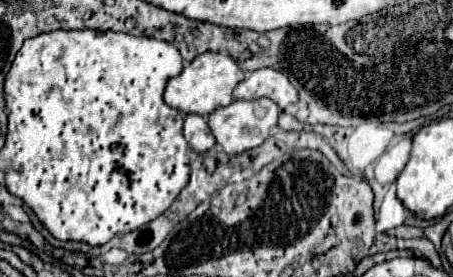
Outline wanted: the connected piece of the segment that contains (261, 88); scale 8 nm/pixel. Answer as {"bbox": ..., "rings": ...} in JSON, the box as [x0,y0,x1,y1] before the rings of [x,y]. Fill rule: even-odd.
{"bbox":[233,68,297,108],"rings":[[[259,68],[245,76],[233,90],[233,98],[253,100],[267,96],[281,108],[297,102],[297,90],[291,86],[289,78],[275,68]]]}

